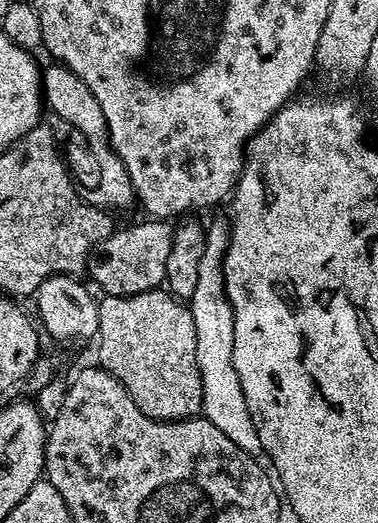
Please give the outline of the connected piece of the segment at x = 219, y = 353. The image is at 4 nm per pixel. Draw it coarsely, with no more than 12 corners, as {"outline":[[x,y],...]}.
{"outline":[[207,224],[190,301],[202,415],[259,456],[234,369],[234,313],[224,284],[232,228]]}

